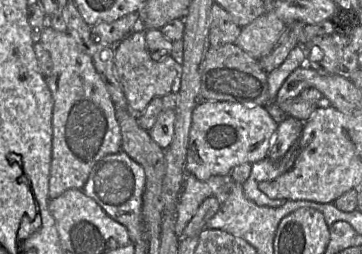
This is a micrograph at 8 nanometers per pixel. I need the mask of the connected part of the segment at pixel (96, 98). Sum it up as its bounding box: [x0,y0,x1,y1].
[40,25,122,198]

